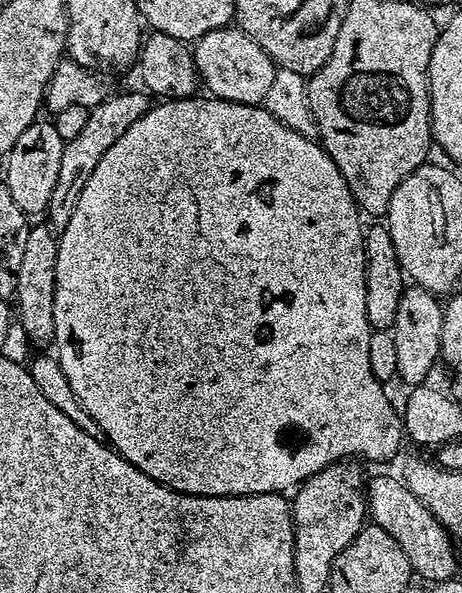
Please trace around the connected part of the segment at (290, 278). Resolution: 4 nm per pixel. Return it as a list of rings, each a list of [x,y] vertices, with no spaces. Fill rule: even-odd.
[[[193,95],[191,97],[177,97],[164,99],[153,104],[138,119],[138,123],[130,123],[126,135],[102,155],[98,167],[90,174],[86,187],[82,187],[82,195],[78,195],[78,207],[74,207],[74,215],[70,215],[70,223],[59,230],[57,243],[57,285],[54,291],[54,353],[60,359],[62,371],[66,371],[66,380],[78,395],[78,403],[86,407],[90,419],[98,423],[101,434],[106,438],[116,452],[121,453],[138,471],[150,475],[158,483],[170,487],[175,493],[189,493],[195,497],[245,497],[259,493],[284,493],[295,490],[309,481],[318,471],[335,461],[359,459],[367,461],[388,461],[400,449],[400,444],[406,441],[404,423],[401,414],[392,406],[385,386],[378,379],[374,379],[374,371],[370,371],[370,335],[374,332],[371,323],[366,319],[366,255],[364,254],[365,226],[360,226],[362,214],[356,208],[356,200],[352,197],[350,187],[338,171],[334,159],[325,151],[319,140],[302,135],[294,131],[286,123],[274,119],[270,111],[263,104],[247,105],[233,101],[221,101],[219,97],[211,95]]]

